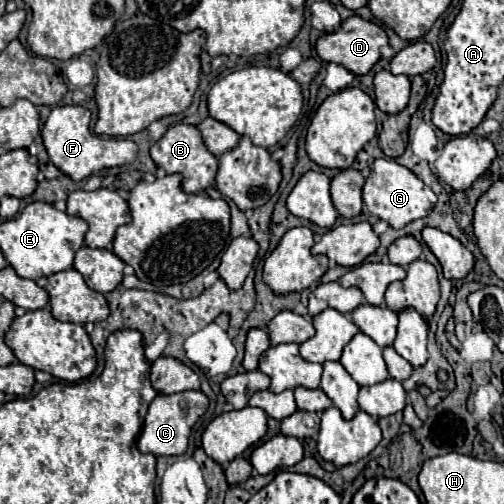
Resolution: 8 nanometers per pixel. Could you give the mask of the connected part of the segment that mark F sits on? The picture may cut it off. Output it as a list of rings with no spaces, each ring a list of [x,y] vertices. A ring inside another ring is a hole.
[[[54,106],[48,120],[42,128],[42,140],[52,164],[70,176],[72,180],[80,182],[88,176],[112,168],[112,166],[126,166],[136,158],[136,144],[126,138],[100,138],[90,134],[90,110],[84,106]]]

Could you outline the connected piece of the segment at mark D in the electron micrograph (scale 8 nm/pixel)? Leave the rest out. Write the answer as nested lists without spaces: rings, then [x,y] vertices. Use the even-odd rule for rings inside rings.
[[[354,14],[348,20],[344,20],[334,32],[322,34],[316,42],[316,52],[324,62],[336,62],[354,74],[366,74],[380,60],[380,48],[386,44],[388,36],[382,26]]]

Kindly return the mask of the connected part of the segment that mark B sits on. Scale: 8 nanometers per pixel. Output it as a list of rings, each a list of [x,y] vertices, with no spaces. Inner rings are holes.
[[[188,124],[170,126],[168,132],[158,142],[152,144],[150,156],[156,162],[156,166],[166,170],[166,174],[176,174],[176,172],[182,174],[182,190],[188,192],[188,194],[202,192],[202,190],[206,190],[208,186],[214,184],[218,160],[206,150],[202,136],[200,136],[196,126],[188,126]]]

